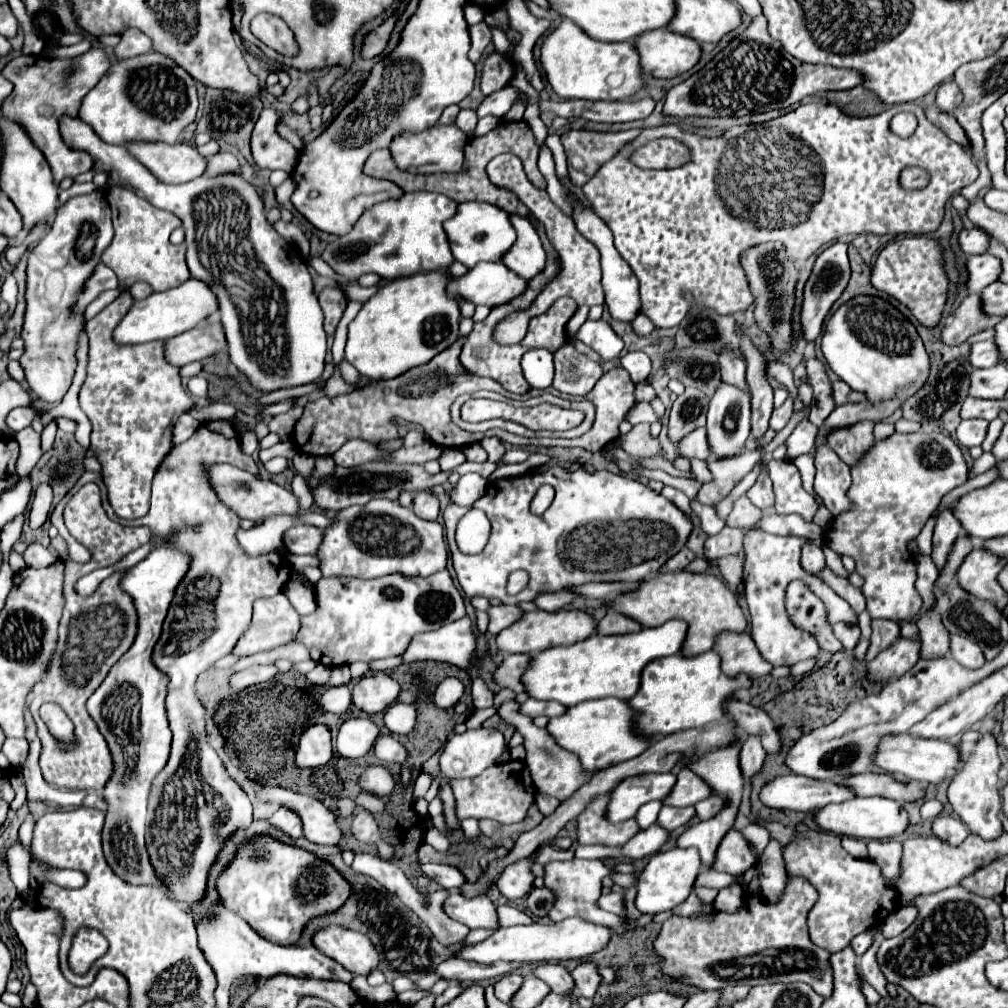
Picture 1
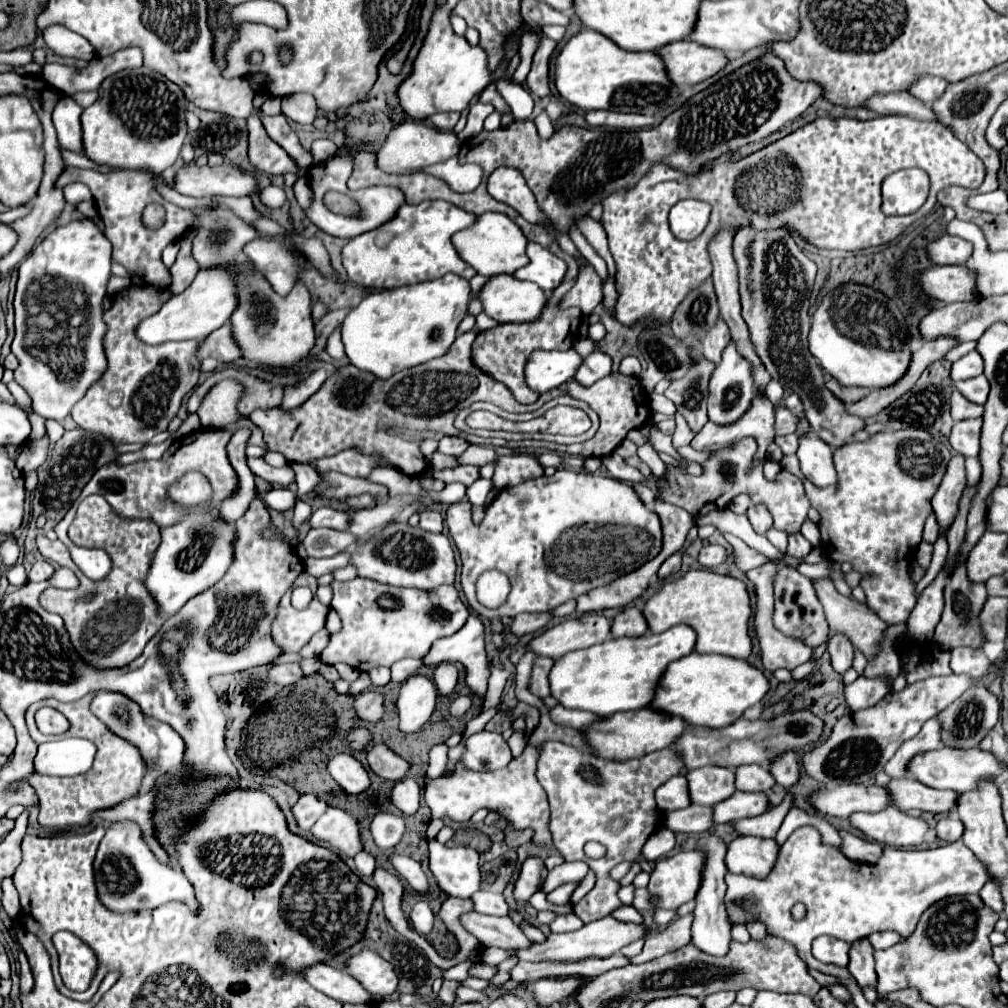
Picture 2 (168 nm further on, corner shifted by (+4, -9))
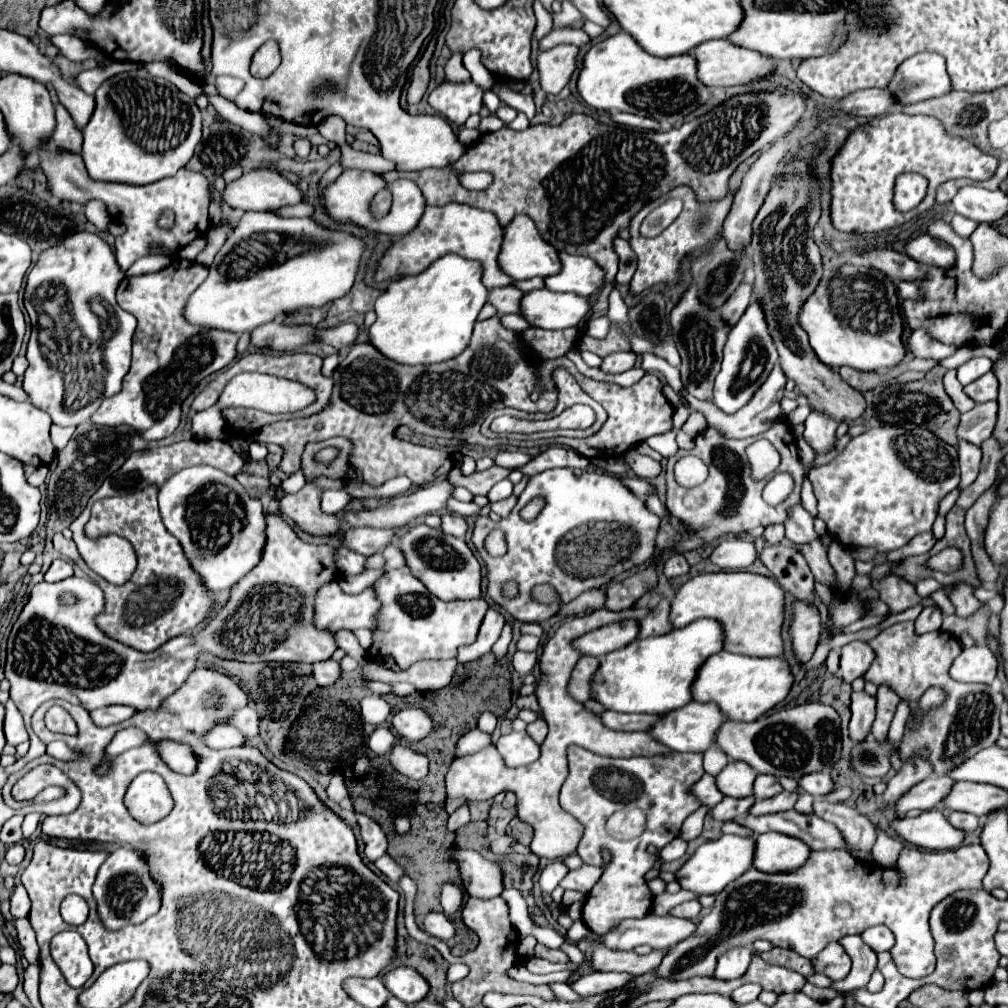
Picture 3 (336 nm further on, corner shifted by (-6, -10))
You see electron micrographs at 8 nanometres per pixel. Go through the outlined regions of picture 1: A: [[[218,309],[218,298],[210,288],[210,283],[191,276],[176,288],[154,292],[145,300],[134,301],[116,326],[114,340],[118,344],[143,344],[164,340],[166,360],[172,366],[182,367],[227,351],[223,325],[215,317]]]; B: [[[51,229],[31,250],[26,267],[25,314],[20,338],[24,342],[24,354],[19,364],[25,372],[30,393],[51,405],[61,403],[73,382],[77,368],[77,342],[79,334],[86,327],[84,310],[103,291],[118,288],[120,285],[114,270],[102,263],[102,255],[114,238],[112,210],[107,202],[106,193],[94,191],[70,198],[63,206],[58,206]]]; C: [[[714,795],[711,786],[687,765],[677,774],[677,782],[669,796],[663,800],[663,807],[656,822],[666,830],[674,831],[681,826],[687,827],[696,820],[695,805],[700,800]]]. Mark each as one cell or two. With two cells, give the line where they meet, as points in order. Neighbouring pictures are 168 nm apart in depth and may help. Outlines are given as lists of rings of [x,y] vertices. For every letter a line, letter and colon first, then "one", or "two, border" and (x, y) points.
A: two, border (214, 317), (210, 317), (195, 327), (174, 335), (166, 341)
B: two, border (101, 263), (95, 267), (86, 280), (82, 291), (76, 297), (73, 308), (82, 311)
C: two, border (663, 805), (679, 806), (694, 805)

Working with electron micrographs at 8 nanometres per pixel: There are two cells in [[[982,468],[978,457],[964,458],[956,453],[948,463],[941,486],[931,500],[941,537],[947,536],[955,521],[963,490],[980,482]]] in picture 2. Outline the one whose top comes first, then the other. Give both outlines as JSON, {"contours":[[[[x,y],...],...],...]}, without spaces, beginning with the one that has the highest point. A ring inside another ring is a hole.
{"contours":[[[[954,453],[954,457],[948,463],[941,486],[931,500],[941,537],[947,536],[955,521],[963,490],[966,489],[967,473],[964,459],[961,455]]],[[[978,457],[965,458],[964,459],[965,472],[967,473],[967,485],[965,487],[971,487],[976,485],[981,480],[982,466]]]]}

